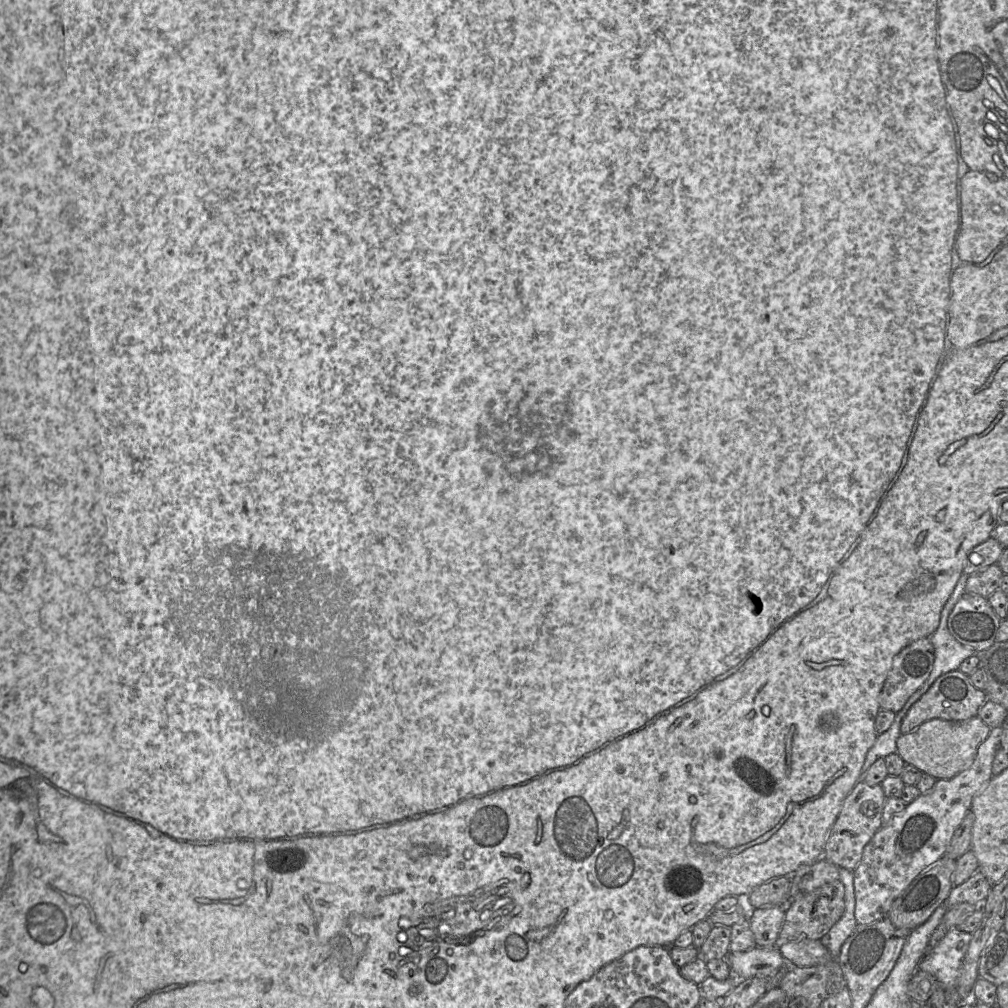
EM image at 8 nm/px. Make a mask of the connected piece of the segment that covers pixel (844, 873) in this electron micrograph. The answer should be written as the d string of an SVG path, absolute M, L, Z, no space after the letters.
M839 868L839 880L845 889L845 911L842 917L832 926L820 941L828 949L833 959L837 959L844 942L857 927L855 919L855 892L853 871Z

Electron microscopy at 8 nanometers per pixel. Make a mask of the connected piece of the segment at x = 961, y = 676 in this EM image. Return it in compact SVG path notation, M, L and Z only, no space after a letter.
M960 670L941 675L935 680L928 691L923 694L908 710L901 722L901 734L908 734L917 729L922 723L932 719L947 721L964 721L976 717L979 709L987 701L983 691L975 688L969 676Z

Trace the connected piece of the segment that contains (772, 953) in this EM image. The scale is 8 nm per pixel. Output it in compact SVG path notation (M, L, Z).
M755 947L749 951L731 952L726 957L732 974L740 980L752 977L768 978L771 986L778 986L786 961L777 947Z

